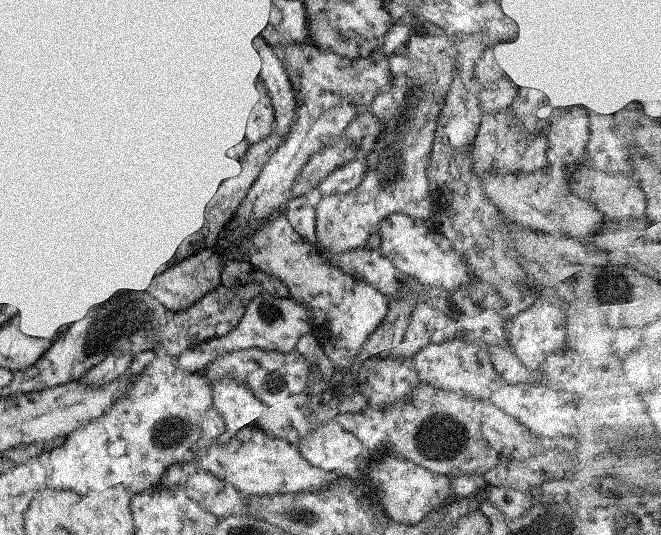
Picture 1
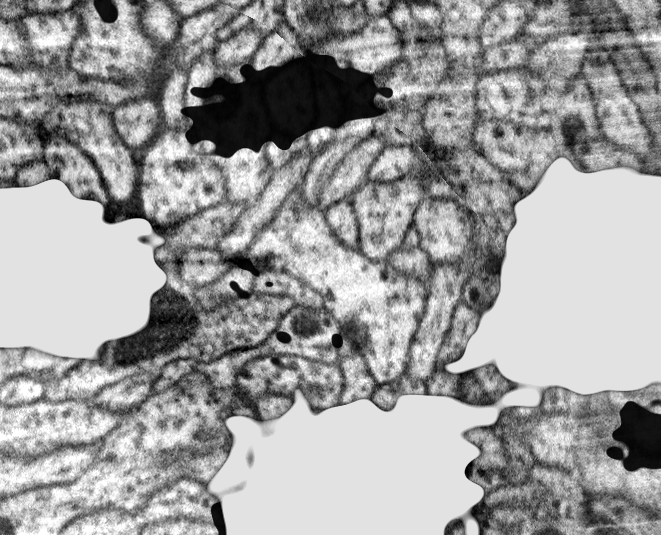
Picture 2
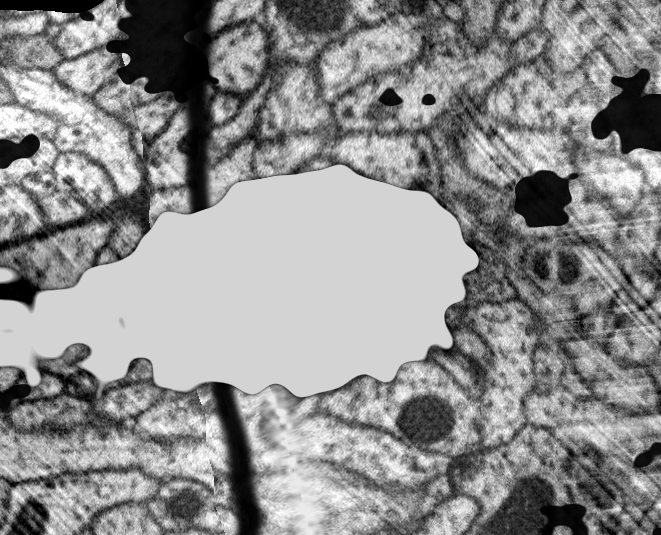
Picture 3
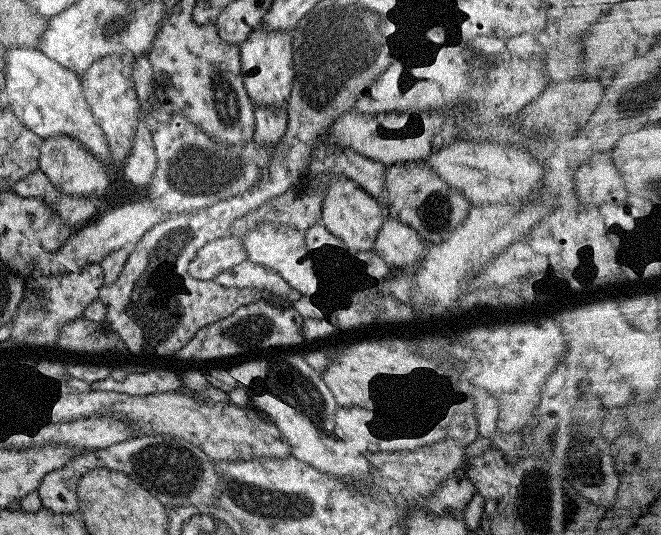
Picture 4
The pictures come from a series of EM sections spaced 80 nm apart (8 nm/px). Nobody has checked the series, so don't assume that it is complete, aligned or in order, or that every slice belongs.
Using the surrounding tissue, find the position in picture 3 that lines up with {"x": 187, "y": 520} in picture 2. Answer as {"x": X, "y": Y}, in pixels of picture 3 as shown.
{"x": 195, "y": 523}

